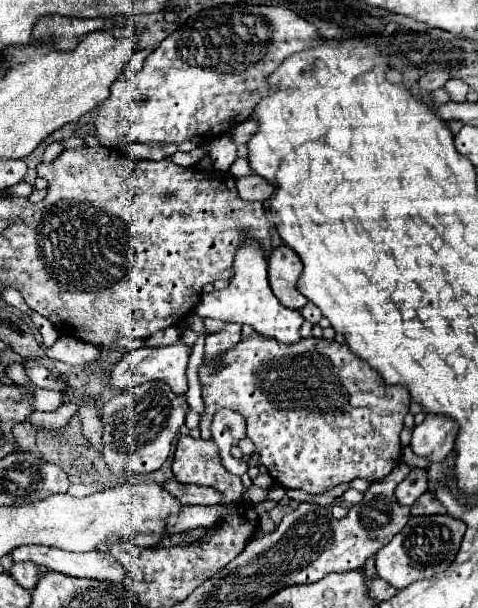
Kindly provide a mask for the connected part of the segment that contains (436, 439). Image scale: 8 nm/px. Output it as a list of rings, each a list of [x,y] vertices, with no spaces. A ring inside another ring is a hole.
[[[426,416],[420,426],[414,426],[410,448],[416,456],[426,458],[430,464],[442,462],[454,450],[456,432],[458,426],[454,426],[454,420]]]

